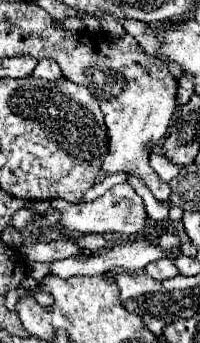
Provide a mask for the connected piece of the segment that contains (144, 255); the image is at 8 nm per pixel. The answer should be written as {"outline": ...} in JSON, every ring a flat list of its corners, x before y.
{"outline":[[140,238,140,240,132,240,132,242,124,242,124,244,118,244,118,246,110,246,110,248,104,248,104,250,96,250,92,256,74,256,74,258,66,258,66,260,56,260,50,264,50,272,60,276,60,278,68,278,68,276,76,276,76,274,86,274,86,276,98,276,98,274,106,274,106,272,112,272,116,268,122,268,122,270,130,270,130,272,142,272,146,264,154,262,154,260,160,260,160,258,170,258,170,260,176,260,178,256,182,256,182,250,180,248,172,248,172,250,162,250,158,244,152,244,148,242,146,238]]}

